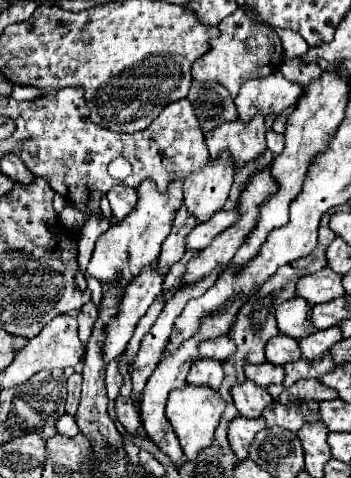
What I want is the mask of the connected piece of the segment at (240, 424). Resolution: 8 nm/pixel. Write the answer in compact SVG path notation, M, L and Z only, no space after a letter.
M235 417L229 423L227 429L227 439L229 445L233 449L233 453L237 455L237 459L245 459L247 457L247 449L253 441L253 437L257 435L257 431L261 431L265 427L265 419L257 417L257 419L245 419L245 417Z

